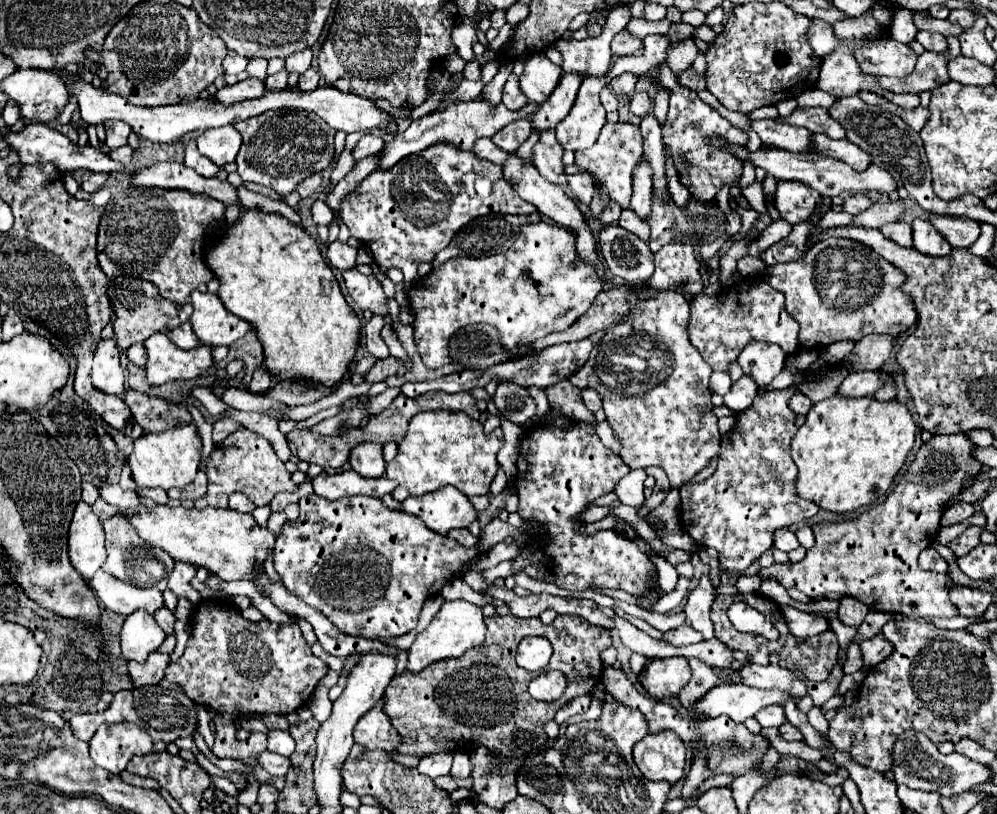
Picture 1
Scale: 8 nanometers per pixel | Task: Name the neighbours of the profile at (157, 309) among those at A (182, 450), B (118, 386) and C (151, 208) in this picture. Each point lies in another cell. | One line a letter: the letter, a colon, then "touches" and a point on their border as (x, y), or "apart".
A: apart
B: touches (116, 342)
C: touches (148, 281)

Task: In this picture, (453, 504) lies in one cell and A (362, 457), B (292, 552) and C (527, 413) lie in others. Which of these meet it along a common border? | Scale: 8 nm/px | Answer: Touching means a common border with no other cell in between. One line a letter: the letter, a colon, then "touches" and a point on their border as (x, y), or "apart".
A: apart
B: touches (424, 523)
C: apart

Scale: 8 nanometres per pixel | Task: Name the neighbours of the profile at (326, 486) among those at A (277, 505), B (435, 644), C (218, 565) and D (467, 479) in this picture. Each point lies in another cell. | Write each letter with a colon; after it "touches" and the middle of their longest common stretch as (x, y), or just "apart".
A: touches (311, 486)
B: apart
C: apart
D: touches (393, 480)

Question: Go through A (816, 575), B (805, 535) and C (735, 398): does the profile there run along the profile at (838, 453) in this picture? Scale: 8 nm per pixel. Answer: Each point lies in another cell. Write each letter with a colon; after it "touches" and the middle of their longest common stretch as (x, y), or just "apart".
A: touches (881, 499)
B: apart
C: apart

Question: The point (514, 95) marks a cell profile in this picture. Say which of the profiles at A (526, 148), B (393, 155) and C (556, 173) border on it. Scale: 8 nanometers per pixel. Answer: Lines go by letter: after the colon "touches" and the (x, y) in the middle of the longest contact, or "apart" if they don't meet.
A: apart
B: touches (513, 109)
C: apart

